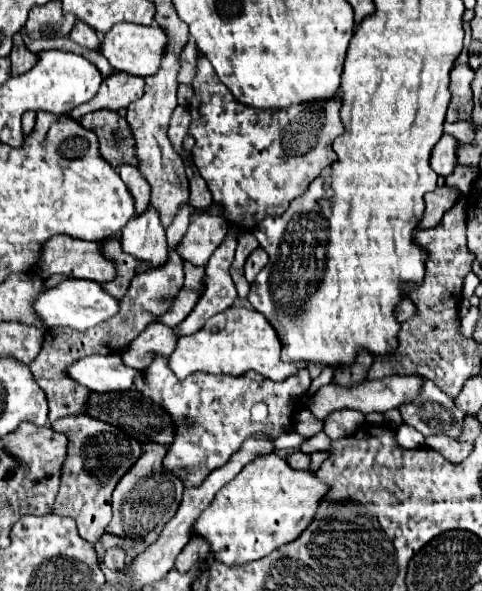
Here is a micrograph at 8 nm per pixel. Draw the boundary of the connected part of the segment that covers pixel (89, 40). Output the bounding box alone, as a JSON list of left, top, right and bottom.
[70,22,100,50]

